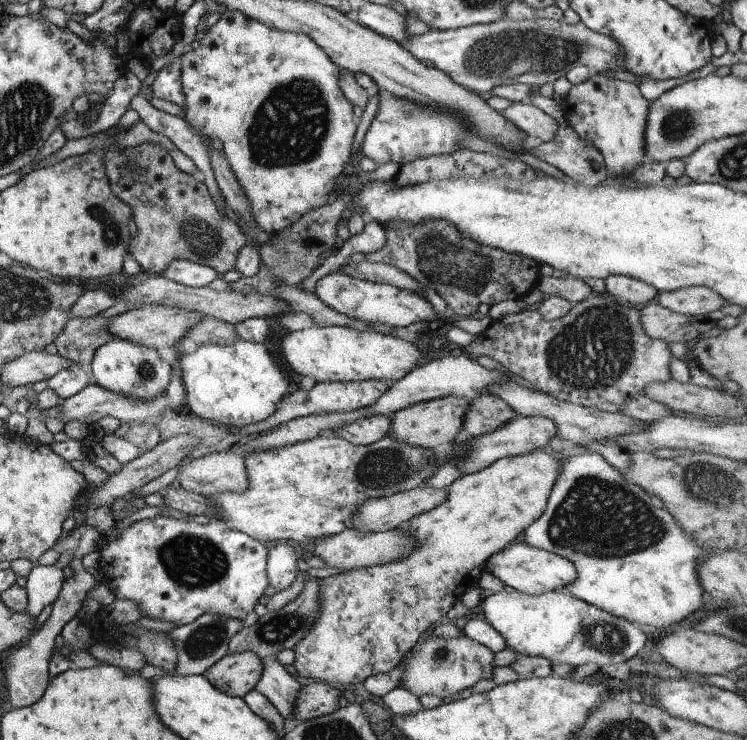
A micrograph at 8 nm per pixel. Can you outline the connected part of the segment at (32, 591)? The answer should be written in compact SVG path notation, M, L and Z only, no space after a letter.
M66 552L60 554L60 558L49 565L36 564L30 575L27 577L26 592L28 606L26 614L30 618L38 618L41 612L50 604L54 604L62 592L64 586L64 568L69 566L74 554Z

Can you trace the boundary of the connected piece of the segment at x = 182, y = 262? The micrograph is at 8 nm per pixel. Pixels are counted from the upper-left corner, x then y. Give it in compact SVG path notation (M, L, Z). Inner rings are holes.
M185 259L172 260L159 275L189 288L207 286L218 277L214 268Z

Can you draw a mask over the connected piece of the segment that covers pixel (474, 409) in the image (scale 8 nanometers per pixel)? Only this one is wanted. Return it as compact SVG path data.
M483 395L469 401L471 408L465 415L463 429L472 437L492 433L517 416L512 406L495 395Z

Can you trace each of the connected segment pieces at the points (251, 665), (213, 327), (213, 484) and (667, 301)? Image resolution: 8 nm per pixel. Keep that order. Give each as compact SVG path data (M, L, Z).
M254 652L228 653L206 670L208 682L228 696L244 698L262 676L262 660Z
M205 317L198 324L190 326L186 336L179 342L185 352L194 352L202 344L230 345L238 340L234 324Z
M234 448L214 451L196 459L190 458L190 455L182 458L178 472L177 483L184 490L188 490L198 497L200 495L212 496L212 494L220 494L220 492L244 492L244 488L248 488L248 474L246 474L243 457Z
M704 286L662 292L658 297L658 304L662 308L668 308L672 312L686 314L686 316L701 317L703 314L719 311L720 308L728 305L728 302L720 294L716 294Z

